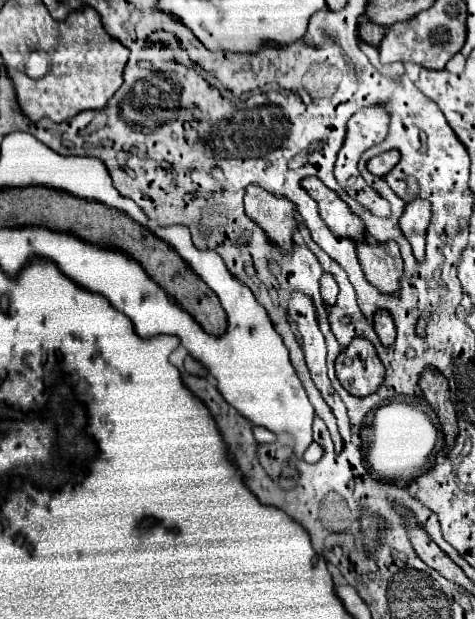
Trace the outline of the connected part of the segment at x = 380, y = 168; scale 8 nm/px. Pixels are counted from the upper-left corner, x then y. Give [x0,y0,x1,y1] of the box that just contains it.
[366,149,400,177]

